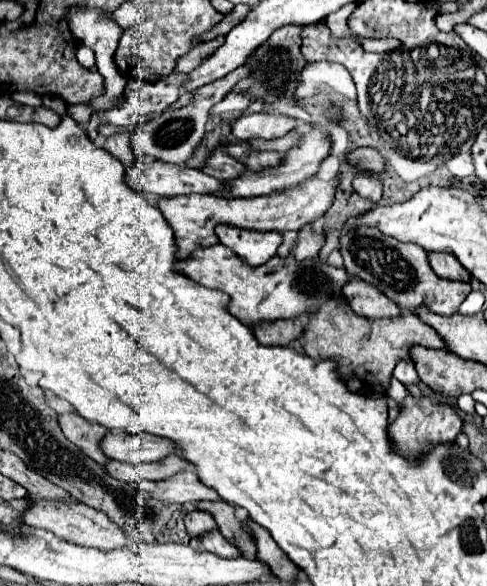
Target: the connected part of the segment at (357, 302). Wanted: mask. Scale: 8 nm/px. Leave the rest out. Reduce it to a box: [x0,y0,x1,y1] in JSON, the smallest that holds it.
[342,279,400,319]

